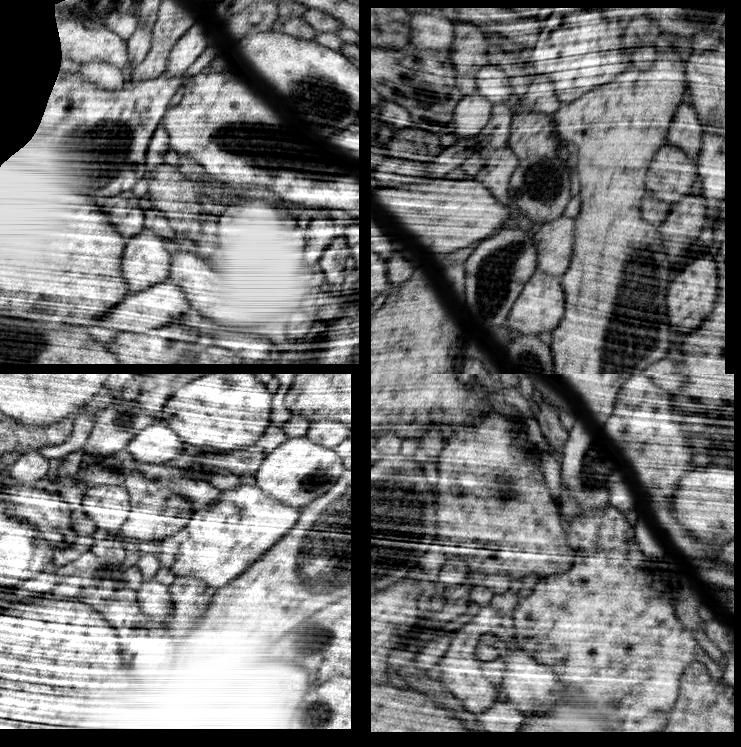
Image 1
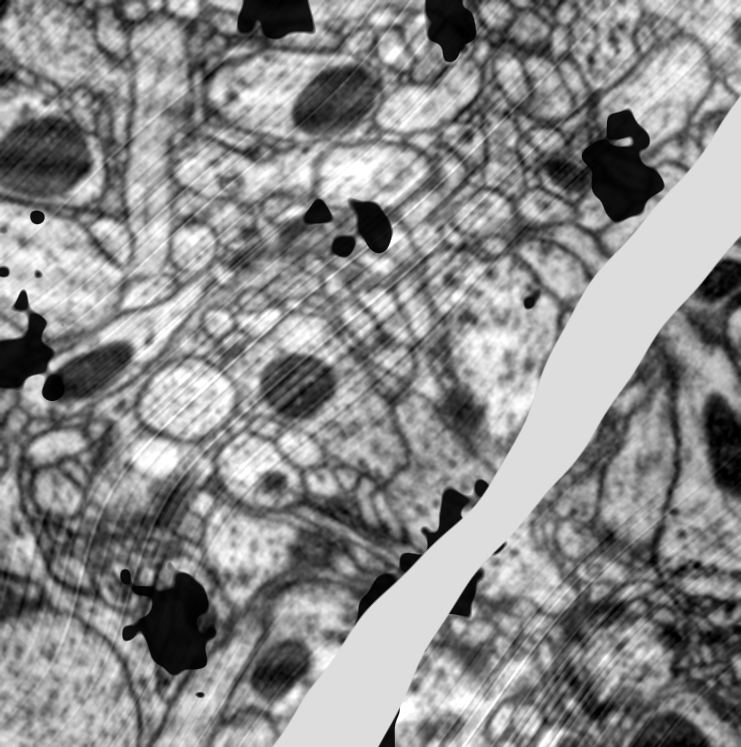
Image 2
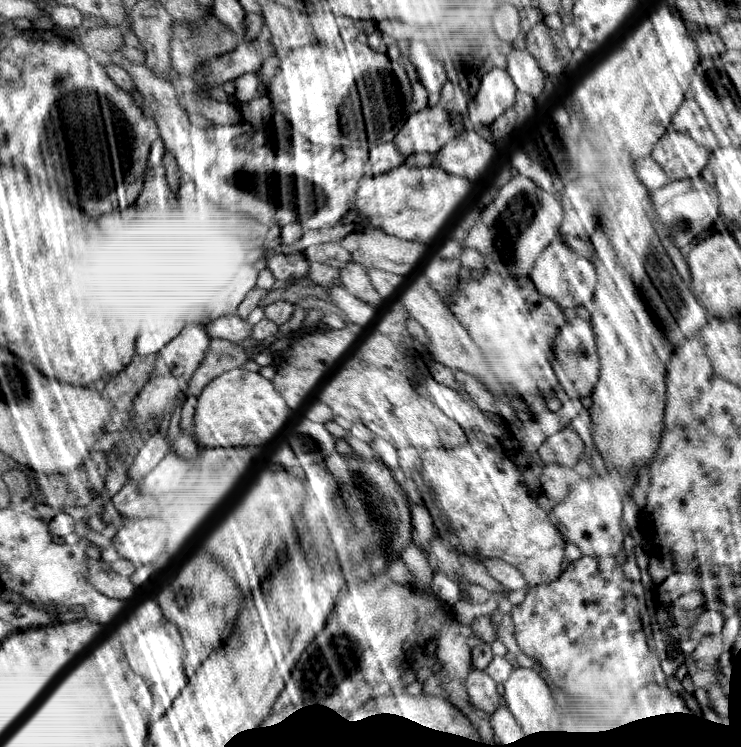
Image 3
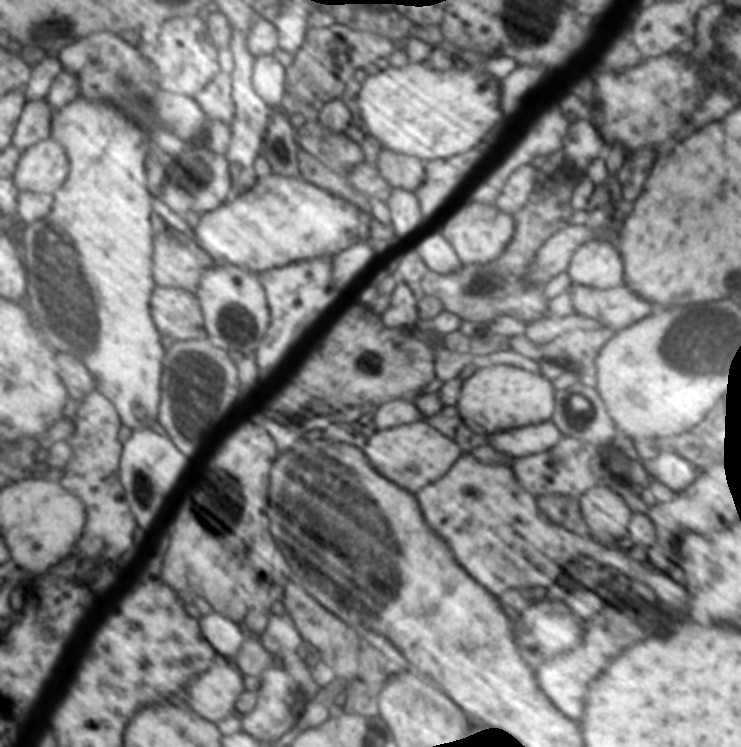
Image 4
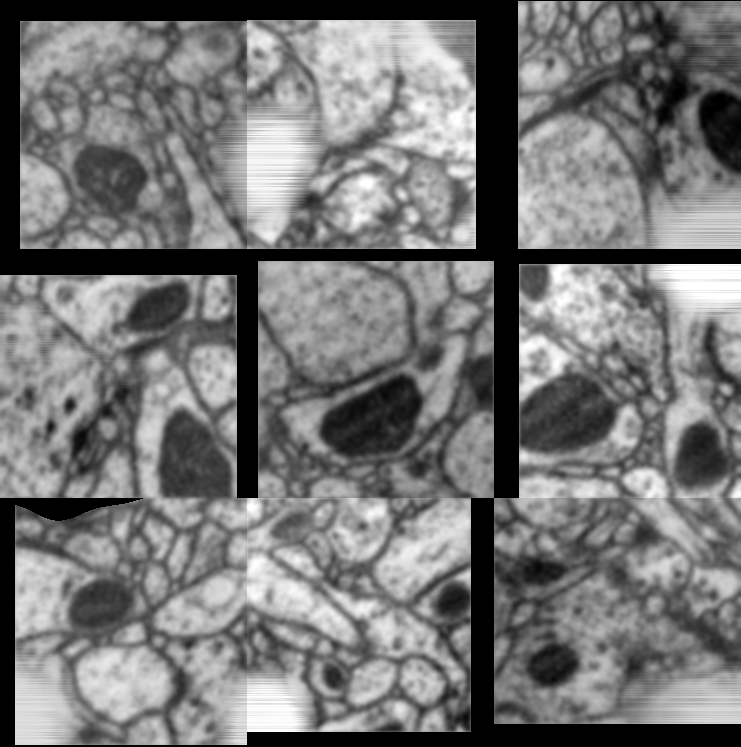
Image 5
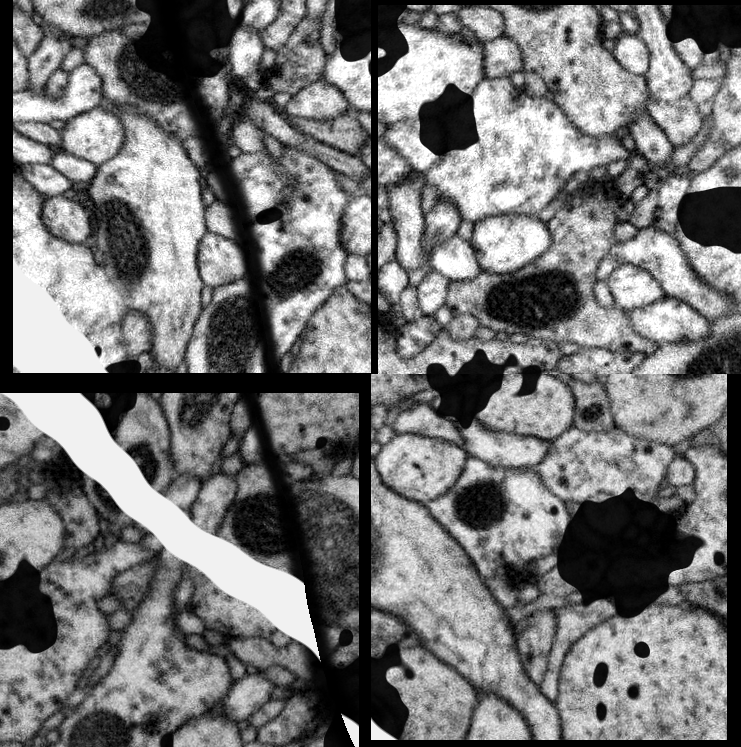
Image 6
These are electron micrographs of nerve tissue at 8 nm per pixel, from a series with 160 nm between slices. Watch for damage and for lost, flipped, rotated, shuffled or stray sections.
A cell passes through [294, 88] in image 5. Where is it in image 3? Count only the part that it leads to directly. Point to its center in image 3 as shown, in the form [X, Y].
[558, 479]

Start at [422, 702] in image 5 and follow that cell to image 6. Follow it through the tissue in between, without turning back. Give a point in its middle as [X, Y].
[95, 136]

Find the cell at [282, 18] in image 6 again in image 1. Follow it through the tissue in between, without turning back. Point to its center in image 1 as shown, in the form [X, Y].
[469, 52]

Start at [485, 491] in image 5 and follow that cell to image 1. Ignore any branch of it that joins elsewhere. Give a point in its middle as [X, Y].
[224, 411]

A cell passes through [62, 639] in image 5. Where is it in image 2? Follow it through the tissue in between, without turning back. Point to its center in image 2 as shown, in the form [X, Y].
[246, 142]

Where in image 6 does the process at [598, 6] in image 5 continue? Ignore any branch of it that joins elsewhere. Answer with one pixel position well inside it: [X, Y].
[502, 449]

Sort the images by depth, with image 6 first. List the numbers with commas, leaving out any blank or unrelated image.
6, 4, 1, 3, 2, 5

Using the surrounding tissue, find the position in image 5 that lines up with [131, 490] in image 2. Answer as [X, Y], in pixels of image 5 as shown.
[672, 9]

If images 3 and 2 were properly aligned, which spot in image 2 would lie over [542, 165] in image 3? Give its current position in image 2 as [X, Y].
[552, 173]

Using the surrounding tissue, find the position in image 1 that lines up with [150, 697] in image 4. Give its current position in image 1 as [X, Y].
[578, 681]

